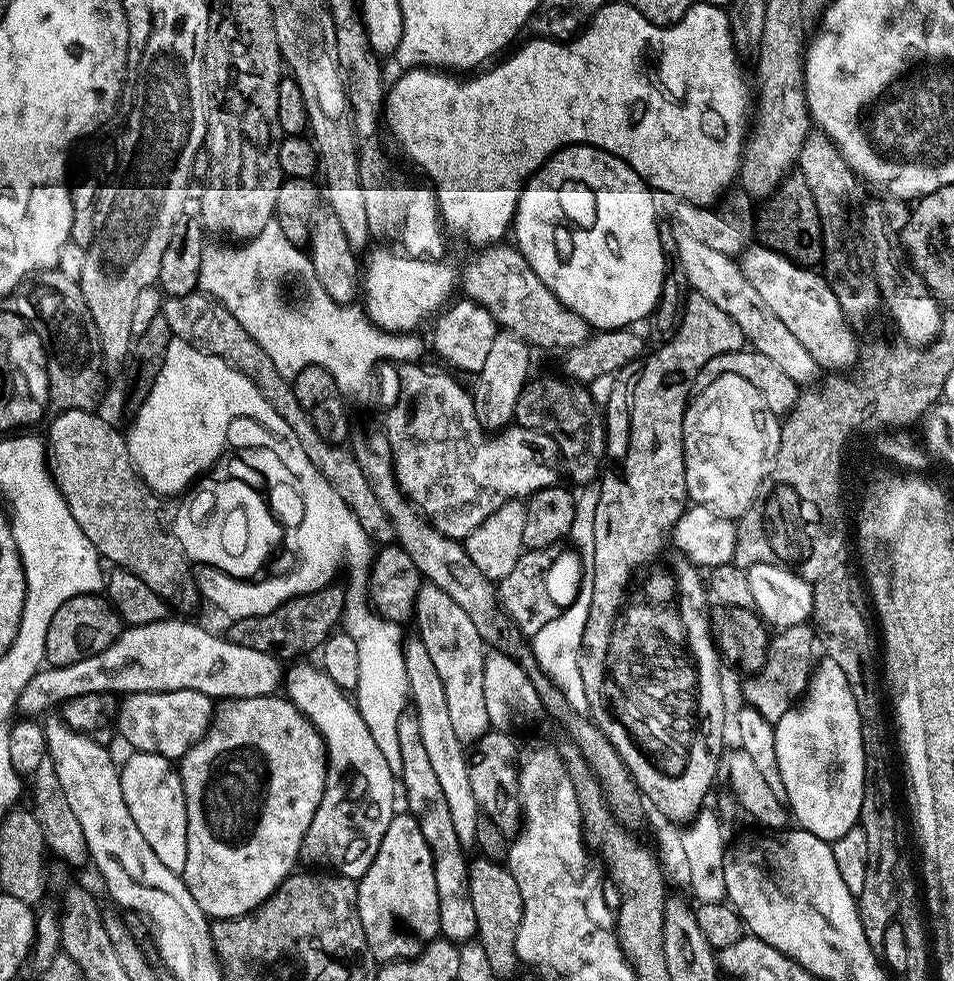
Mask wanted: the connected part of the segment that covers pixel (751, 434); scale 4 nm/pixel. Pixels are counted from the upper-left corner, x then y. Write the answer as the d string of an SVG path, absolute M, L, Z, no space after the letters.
M738 372L716 376L710 386L699 389L684 411L684 465L689 501L728 520L735 521L746 514L778 454L781 423L781 417L766 406L766 398L762 398Z

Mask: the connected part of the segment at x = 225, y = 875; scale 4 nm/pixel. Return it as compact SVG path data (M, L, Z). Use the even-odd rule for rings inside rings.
M283 695L259 696L258 698L238 698L225 700L215 709L212 718L212 727L201 740L190 746L187 753L178 761L178 771L182 790L186 798L186 866L182 873L184 885L190 890L194 902L198 902L205 916L218 920L229 920L247 912L256 911L257 906L266 902L270 894L278 890L283 880L289 879L293 874L292 867L302 856L304 835L310 830L310 822L322 802L322 794L328 777L328 751L324 749L324 740L316 733L316 728L297 710Z

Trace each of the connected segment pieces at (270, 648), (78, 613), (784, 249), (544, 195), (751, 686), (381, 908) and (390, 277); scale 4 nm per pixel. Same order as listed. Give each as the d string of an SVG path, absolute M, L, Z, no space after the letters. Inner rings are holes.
M339 583L325 584L316 592L302 594L278 605L270 614L235 618L226 631L226 639L238 646L250 646L250 650L262 650L277 658L300 658L303 652L319 649L324 640L337 631L344 615L346 592Z
M100 594L75 596L70 598L70 602L62 602L62 606L58 606L58 614L50 618L50 630L46 630L44 659L49 665L64 668L81 658L90 658L106 650L106 646L120 637L121 631L121 618L112 609L107 598Z
M789 175L776 192L768 197L763 208L764 213L760 212L758 216L758 236L764 239L761 241L767 247L782 253L790 260L795 260L801 266L816 266L823 261L824 239L818 218L818 206L803 176Z
M569 144L567 148L561 148L559 152L555 152L528 179L518 198L516 217L513 218L510 229L511 235L513 237L516 235L515 247L519 248L521 254L526 258L530 270L534 270L534 274L538 274L538 278L542 278L542 282L546 282L546 286L556 295L558 302L562 306L574 310L574 314L578 314L578 318L582 318L588 323L589 329L607 330L636 326L639 320L647 321L656 310L656 303L660 300L664 285L666 257L660 241L661 221L656 220L656 200L652 196L655 196L653 189L649 188L647 182L622 158L618 158L594 144Z
M811 623L795 624L789 628L777 631L769 639L768 653L764 659L764 669L749 675L744 684L743 703L753 708L775 726L786 714L786 710L793 707L808 689L808 681L812 675L814 659L812 647L817 647L818 641Z
M411 814L393 815L382 846L370 862L370 870L356 885L356 905L366 942L377 961L411 960L441 935L438 922L438 886L434 886L434 862L426 838Z
M374 248L362 264L364 310L374 325L386 332L415 333L427 316L435 317L453 299L452 291L458 288L457 269L455 272L447 262L413 262L404 254L394 256L386 248Z

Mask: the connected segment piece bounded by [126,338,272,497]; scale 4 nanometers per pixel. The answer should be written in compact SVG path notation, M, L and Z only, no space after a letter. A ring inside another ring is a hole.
M173 338L166 346L164 361L158 378L146 394L146 402L131 417L132 429L127 429L126 439L132 455L132 462L140 474L140 479L161 497L183 493L197 478L203 477L208 467L224 452L224 444L229 443L228 427L234 418L257 420L271 410L258 386L246 374L228 365L227 360L209 352L190 346L190 342Z

